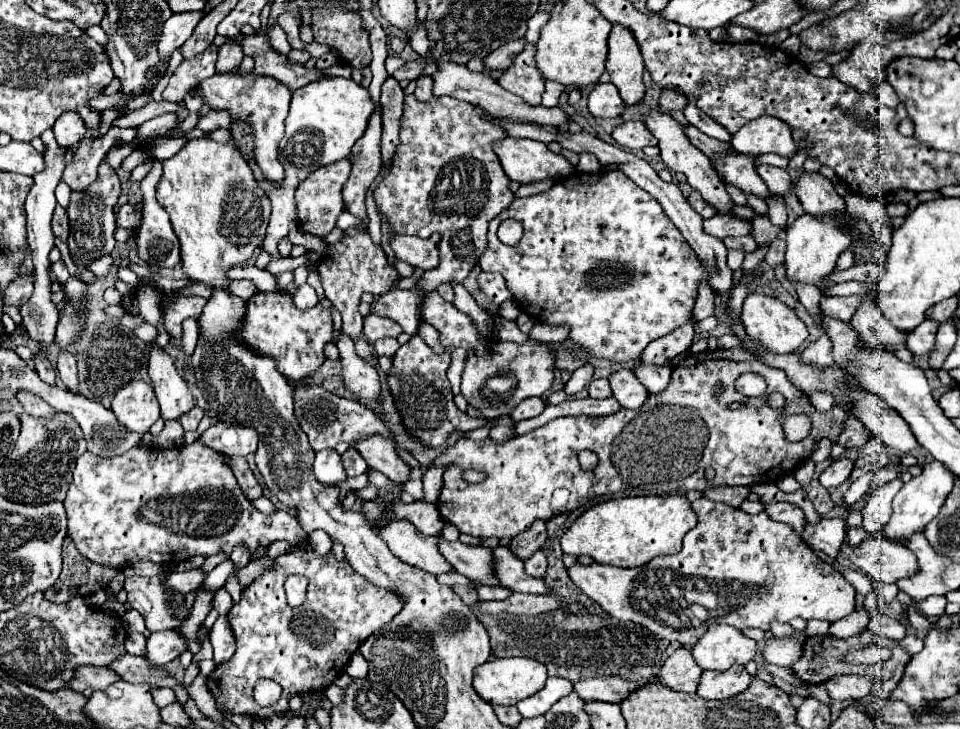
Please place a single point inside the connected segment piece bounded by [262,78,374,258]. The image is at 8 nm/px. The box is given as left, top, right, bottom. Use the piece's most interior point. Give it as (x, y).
(326, 117)

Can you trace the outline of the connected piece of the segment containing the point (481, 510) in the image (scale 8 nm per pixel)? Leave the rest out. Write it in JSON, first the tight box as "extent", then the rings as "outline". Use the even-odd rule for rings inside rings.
{"extent":[438,348,848,538],"outline":[[[718,348],[706,350],[700,354],[688,354],[676,368],[672,368],[672,378],[666,390],[660,394],[648,394],[644,406],[638,410],[620,410],[610,416],[560,416],[550,420],[548,424],[506,442],[494,442],[490,438],[482,442],[474,440],[458,440],[456,446],[448,448],[438,460],[438,464],[446,464],[448,470],[444,474],[444,486],[438,498],[438,510],[444,522],[454,524],[460,532],[478,536],[478,538],[514,538],[516,534],[528,530],[534,520],[548,520],[562,512],[572,512],[582,506],[588,498],[606,496],[616,492],[628,492],[634,496],[668,496],[668,494],[684,494],[688,490],[704,492],[712,486],[752,486],[756,482],[778,482],[792,470],[800,468],[812,454],[814,444],[820,438],[830,438],[832,444],[838,442],[842,434],[842,426],[848,418],[846,410],[832,406],[826,414],[816,412],[810,404],[808,396],[800,392],[792,382],[788,382],[786,374],[776,368],[768,368],[758,362],[752,354],[746,354],[738,348]],[[744,372],[758,372],[764,376],[768,388],[764,392],[780,392],[786,398],[784,408],[768,408],[764,404],[764,396],[746,398],[734,390],[734,380]],[[728,402],[740,402],[742,408],[728,410]],[[788,414],[808,414],[812,418],[812,432],[808,438],[796,444],[788,444],[784,440],[782,422]],[[580,450],[592,450],[598,456],[598,464],[594,470],[584,472],[578,464]],[[464,470],[484,472],[486,478],[480,484],[468,484],[462,480]],[[706,470],[714,470],[714,478],[706,480]]]}

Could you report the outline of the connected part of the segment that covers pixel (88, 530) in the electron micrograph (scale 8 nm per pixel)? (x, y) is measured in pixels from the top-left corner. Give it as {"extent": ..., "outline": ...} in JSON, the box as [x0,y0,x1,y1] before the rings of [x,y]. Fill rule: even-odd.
{"extent":[64,442,306,568],"outline":[[[202,442],[184,444],[182,448],[162,450],[156,446],[136,446],[122,456],[100,458],[84,452],[74,468],[74,480],[68,488],[64,506],[68,514],[68,536],[76,550],[90,562],[108,568],[128,568],[134,562],[152,560],[156,564],[176,564],[194,556],[212,556],[232,552],[236,544],[246,544],[250,552],[258,544],[288,540],[292,546],[306,538],[306,532],[286,510],[274,514],[258,512],[242,494],[224,456]]]}

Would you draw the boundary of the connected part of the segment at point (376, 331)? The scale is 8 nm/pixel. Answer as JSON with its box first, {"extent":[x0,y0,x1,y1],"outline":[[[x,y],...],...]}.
{"extent":[364,314,404,342],"outline":[[[368,314],[366,320],[364,320],[364,326],[368,328],[368,340],[370,342],[376,342],[380,338],[386,338],[386,336],[398,336],[402,334],[404,330],[400,330],[400,324],[398,322],[392,322],[390,318],[384,318],[384,316],[378,316],[378,314]]]}

